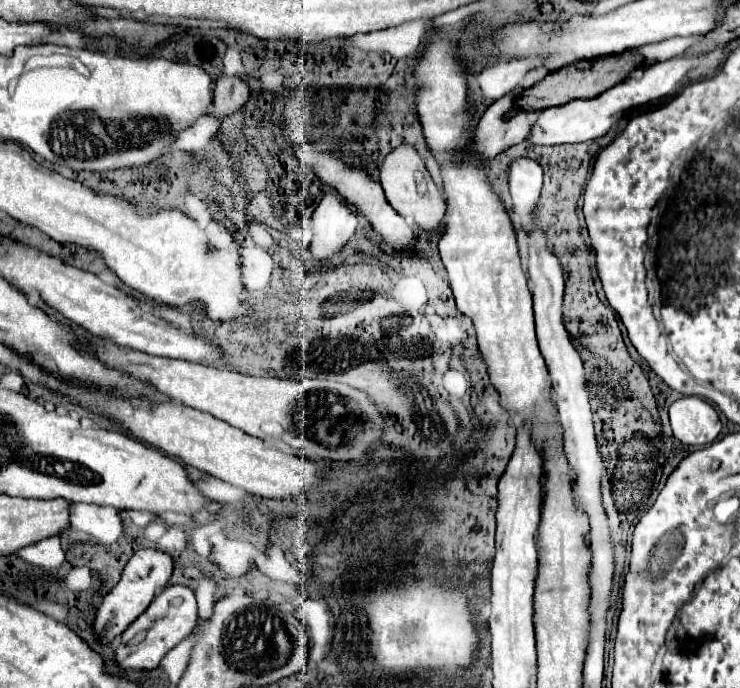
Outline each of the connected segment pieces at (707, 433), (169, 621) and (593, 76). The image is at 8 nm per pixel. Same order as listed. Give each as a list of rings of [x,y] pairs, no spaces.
[[[681,397],[669,407],[673,435],[685,445],[709,445],[721,433],[719,413],[699,397]]]
[[[171,585],[165,587],[147,607],[139,619],[135,619],[125,633],[121,635],[117,649],[115,649],[115,661],[123,669],[155,669],[161,659],[171,651],[175,645],[179,645],[183,639],[187,639],[199,621],[197,601],[191,587],[185,585]]]
[[[625,51],[621,55],[595,57],[591,61],[575,61],[571,65],[561,67],[559,71],[553,71],[553,73],[545,75],[545,79],[541,79],[531,89],[527,89],[519,97],[517,103],[523,109],[547,109],[547,107],[563,105],[563,103],[573,101],[573,99],[593,99],[593,97],[601,95],[603,91],[611,89],[613,85],[617,85],[619,81],[627,79],[629,73],[635,71],[637,67],[641,67],[641,65],[643,65],[643,57],[635,55],[633,51]]]

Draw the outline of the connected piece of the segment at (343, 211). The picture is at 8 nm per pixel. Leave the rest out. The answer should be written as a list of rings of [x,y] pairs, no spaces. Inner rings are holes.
[[[329,187],[313,213],[313,241],[309,245],[313,257],[317,261],[327,261],[337,253],[355,233],[357,219],[357,209],[349,205],[337,189]]]

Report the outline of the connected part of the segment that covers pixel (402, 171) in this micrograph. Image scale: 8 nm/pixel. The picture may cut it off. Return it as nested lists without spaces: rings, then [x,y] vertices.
[[[403,143],[385,157],[385,161],[381,165],[381,187],[385,191],[389,205],[399,215],[413,217],[419,227],[429,231],[441,223],[441,219],[445,215],[445,199],[443,199],[441,191],[437,189],[437,185],[433,183],[419,151],[413,145]]]

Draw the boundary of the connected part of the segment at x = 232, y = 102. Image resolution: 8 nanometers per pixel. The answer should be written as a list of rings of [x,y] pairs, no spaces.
[[[221,73],[215,83],[215,99],[211,115],[231,115],[249,101],[251,87],[239,75]]]

